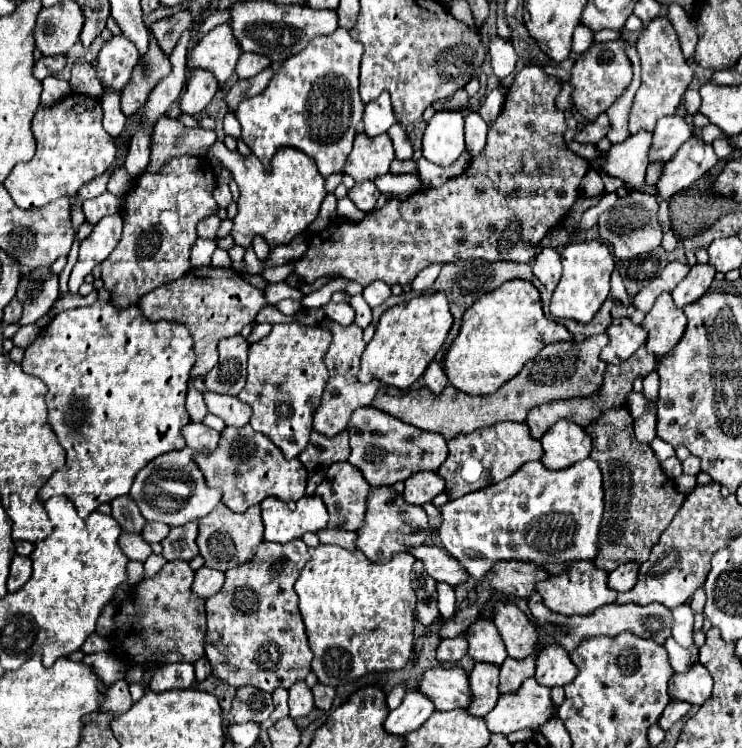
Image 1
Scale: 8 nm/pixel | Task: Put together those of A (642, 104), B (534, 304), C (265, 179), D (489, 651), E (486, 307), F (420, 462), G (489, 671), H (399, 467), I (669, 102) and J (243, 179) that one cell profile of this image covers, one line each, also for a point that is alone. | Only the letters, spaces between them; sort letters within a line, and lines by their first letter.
A I
B E
C J
D
F H
G

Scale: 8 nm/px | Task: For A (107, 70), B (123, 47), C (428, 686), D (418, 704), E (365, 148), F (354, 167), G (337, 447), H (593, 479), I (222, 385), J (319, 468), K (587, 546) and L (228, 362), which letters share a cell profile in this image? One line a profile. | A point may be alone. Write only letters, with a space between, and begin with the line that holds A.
A B
C
D
E F
G J
H K
I L

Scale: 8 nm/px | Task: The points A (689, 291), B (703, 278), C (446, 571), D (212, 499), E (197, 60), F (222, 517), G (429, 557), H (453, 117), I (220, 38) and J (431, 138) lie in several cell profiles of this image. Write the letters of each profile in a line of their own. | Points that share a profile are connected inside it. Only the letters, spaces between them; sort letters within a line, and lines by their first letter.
A B
C G
D
E I
F
H J

